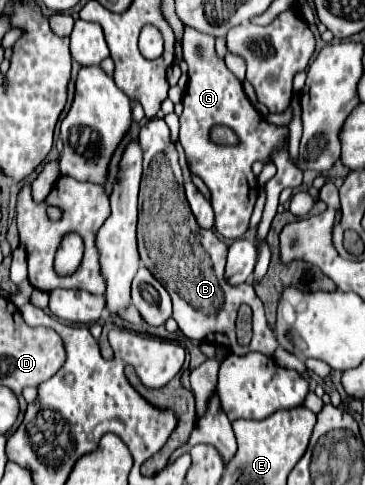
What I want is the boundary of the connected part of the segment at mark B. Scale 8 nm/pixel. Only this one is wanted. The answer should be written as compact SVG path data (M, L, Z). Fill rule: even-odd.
M154 118L140 128L140 148L144 154L144 174L140 184L142 216L138 216L140 262L168 290L174 302L172 318L178 322L182 334L190 340L222 346L238 356L248 352L272 356L278 346L266 322L260 298L254 290L242 290L240 286L228 284L224 276L228 246L214 236L212 230L202 230L196 224L192 210L188 210L182 186L182 170L178 166L178 152L170 140L170 130L164 120ZM242 302L252 308L254 340L260 338L260 344L250 344L248 348L242 348L236 342L234 332L236 312Z

